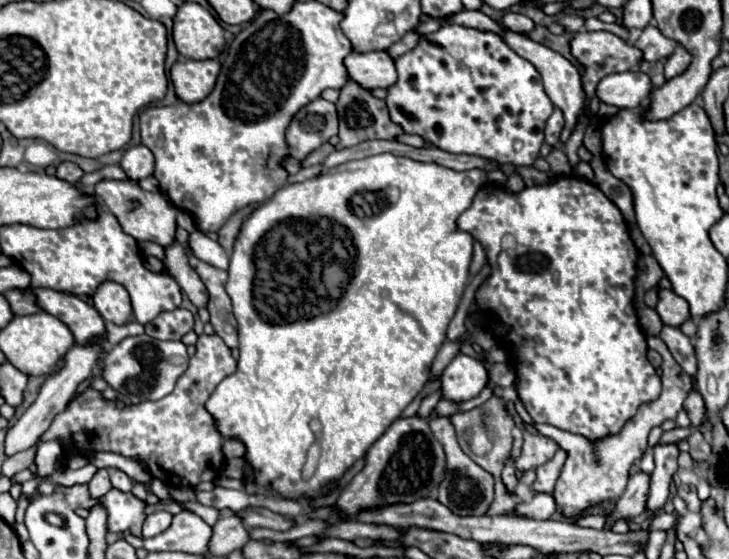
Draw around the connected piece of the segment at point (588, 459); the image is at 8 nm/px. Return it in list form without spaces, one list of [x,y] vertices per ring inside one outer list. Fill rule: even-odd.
[[[648,337],[648,347],[658,351],[662,355],[662,393],[658,399],[650,401],[650,403],[642,403],[638,407],[638,413],[622,427],[620,433],[604,437],[604,439],[588,439],[584,435],[576,435],[570,431],[562,431],[558,427],[552,425],[538,425],[530,419],[530,415],[526,413],[524,405],[520,403],[520,399],[514,401],[514,407],[518,411],[518,415],[522,417],[522,421],[534,425],[544,437],[554,439],[564,451],[568,451],[568,459],[566,465],[556,481],[556,489],[554,489],[554,497],[558,507],[562,509],[562,513],[570,519],[574,519],[576,515],[582,515],[584,509],[592,507],[592,505],[604,505],[610,501],[616,501],[620,497],[620,493],[624,493],[626,483],[628,483],[628,471],[634,465],[634,461],[638,461],[642,457],[642,453],[648,449],[648,433],[654,425],[662,425],[666,419],[676,419],[676,413],[682,409],[682,403],[688,395],[688,391],[692,389],[692,377],[686,375],[680,365],[674,361],[674,357],[670,355],[668,347],[664,345],[664,341],[660,337]]]

